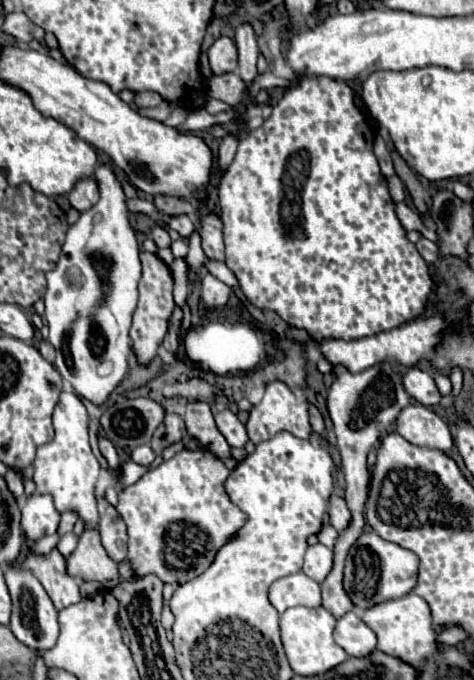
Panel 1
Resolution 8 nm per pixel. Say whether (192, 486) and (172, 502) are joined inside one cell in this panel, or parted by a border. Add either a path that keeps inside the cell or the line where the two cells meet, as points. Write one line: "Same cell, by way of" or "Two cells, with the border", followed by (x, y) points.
Same cell, by way of (194, 499)

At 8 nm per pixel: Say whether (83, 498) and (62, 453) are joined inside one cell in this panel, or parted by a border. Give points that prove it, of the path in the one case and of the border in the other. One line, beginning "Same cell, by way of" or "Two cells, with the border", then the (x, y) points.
Same cell, by way of (82, 484)

